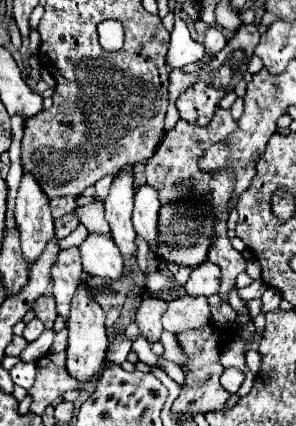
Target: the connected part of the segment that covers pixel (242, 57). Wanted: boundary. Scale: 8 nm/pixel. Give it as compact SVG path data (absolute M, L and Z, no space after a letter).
M242 24L236 30L236 34L228 40L228 44L222 48L222 52L218 52L202 70L198 70L196 82L190 88L186 88L184 94L178 96L176 108L178 108L178 114L180 114L182 120L186 120L192 126L206 126L212 120L216 104L228 92L232 92L234 86L242 80L242 74L248 68L248 62L254 54L254 48L256 48L258 40L260 40L260 32L258 32L256 24Z

